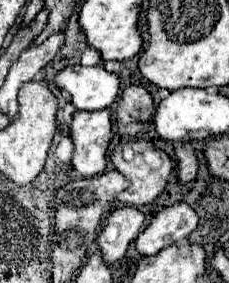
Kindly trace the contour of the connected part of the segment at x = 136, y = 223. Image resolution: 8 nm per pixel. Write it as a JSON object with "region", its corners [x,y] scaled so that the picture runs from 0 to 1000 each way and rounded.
{"region":[[[537,728],[476,756],[424,834],[424,862],[459,926],[511,926],[546,905],[563,862],[624,813],[624,777],[633,763],[581,728]]]}

